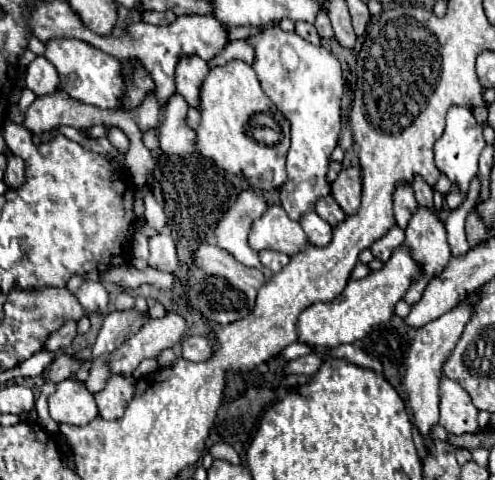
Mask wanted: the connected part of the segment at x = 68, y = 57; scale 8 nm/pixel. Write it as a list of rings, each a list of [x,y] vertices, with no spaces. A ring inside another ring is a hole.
[[[51,38],[45,44],[45,58],[57,68],[61,78],[61,90],[65,90],[71,98],[109,110],[123,100],[123,78],[121,78],[121,62],[87,42],[77,38]]]

